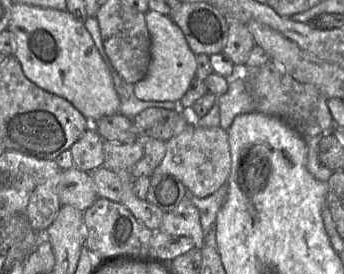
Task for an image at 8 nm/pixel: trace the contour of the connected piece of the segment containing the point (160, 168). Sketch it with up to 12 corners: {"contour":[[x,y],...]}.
{"contour":[[188,124],[152,175],[198,198],[231,170],[227,131]]}

